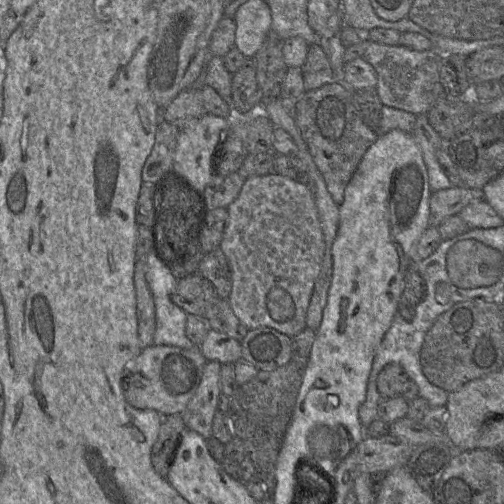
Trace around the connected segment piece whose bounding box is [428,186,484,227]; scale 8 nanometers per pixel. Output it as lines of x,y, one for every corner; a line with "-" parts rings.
451,186
431,192
428,225
438,227
447,217
459,214
468,204
484,200
482,189

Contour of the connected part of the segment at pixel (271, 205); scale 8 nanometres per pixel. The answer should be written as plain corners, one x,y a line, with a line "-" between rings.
277,173
249,177
245,180
239,196
228,207
227,227
223,234
220,248
228,259
232,272
232,291
227,299
232,307
234,314
239,318
242,324
249,330
258,327
271,327
283,334
293,338
306,328
306,315
310,303
311,295
314,289
316,279
321,270
321,264
325,251
325,242
321,224
318,216
317,207
313,194
305,184
296,182
290,178

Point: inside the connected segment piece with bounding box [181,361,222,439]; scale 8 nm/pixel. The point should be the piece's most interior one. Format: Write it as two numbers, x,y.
199,413

